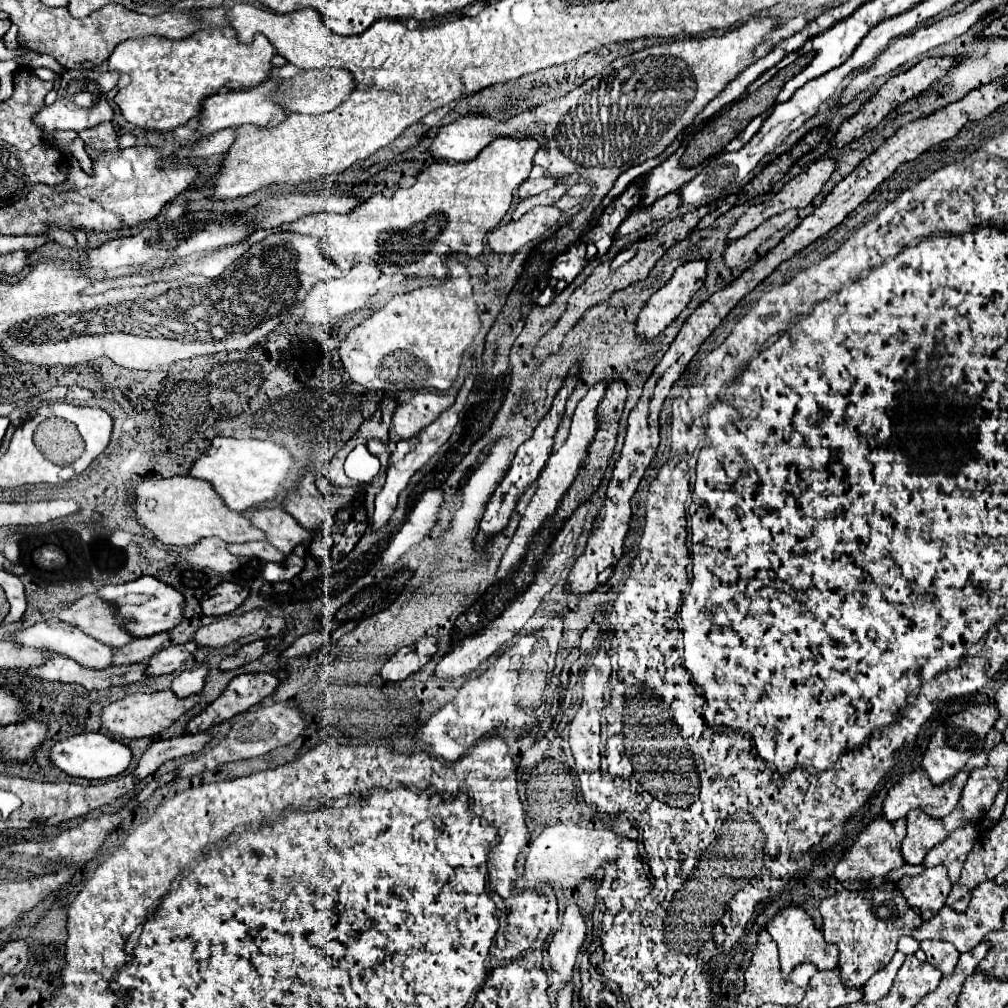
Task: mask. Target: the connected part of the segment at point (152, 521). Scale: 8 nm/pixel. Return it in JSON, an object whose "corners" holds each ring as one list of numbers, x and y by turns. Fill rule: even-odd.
{"corners":[[182,475,182,477,170,477,170,479,144,479,136,487,136,519,140,525,150,529,162,543,166,545,180,545,190,547,196,545,204,537,220,537,226,543,248,543,248,541,260,541,266,539,266,533,252,525,252,521,244,513,236,513,226,507,226,503,216,493,214,485,210,485,204,479]]}

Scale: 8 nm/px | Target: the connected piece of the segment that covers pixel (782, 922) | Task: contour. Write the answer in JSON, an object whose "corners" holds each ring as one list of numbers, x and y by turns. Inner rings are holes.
{"corners":[[786,907,782,909,770,923,766,929,772,939,778,945,778,953,780,953,780,965,782,965,782,977,790,977,794,967,800,963,814,963,820,971,832,971,838,967,838,949,832,943,826,943,822,933,814,927,814,921,808,917,808,913,800,907]]}

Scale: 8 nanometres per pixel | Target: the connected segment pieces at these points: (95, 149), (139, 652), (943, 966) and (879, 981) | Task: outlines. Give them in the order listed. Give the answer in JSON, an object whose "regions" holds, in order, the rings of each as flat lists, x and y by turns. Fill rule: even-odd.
{"regions":[[[112,123,110,125,96,125,92,129,80,131,78,137,86,143,86,153,94,159,100,155,102,149,112,149,112,151,118,149,118,143,116,143,118,135,116,135]],[[168,633,152,635,152,637,142,637,126,643,124,647,114,649,112,665,124,665,124,663,142,663,146,661,152,653,162,649,162,643,168,639]],[[926,941,922,943,922,949,926,953,926,959,930,965,940,969,944,975,952,975,960,953,956,951,954,945,948,941]],[[896,951,892,961,888,963,888,969,882,969,880,973,876,973,874,977,870,977,864,983,864,987,862,987,862,1001,864,1003,874,1003,874,1001,882,999,890,991,892,981,896,977,896,971,900,969,902,963,904,963,904,955,900,951]]]}

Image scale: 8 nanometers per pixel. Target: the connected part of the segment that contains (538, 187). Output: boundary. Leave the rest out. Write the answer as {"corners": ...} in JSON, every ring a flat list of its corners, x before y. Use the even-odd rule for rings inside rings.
{"corners":[[544,175,544,177,538,177,538,179,526,179,520,187,518,187,518,195,520,199,526,199,530,195,538,195,550,187,556,185,556,179,550,177,550,175]]}

